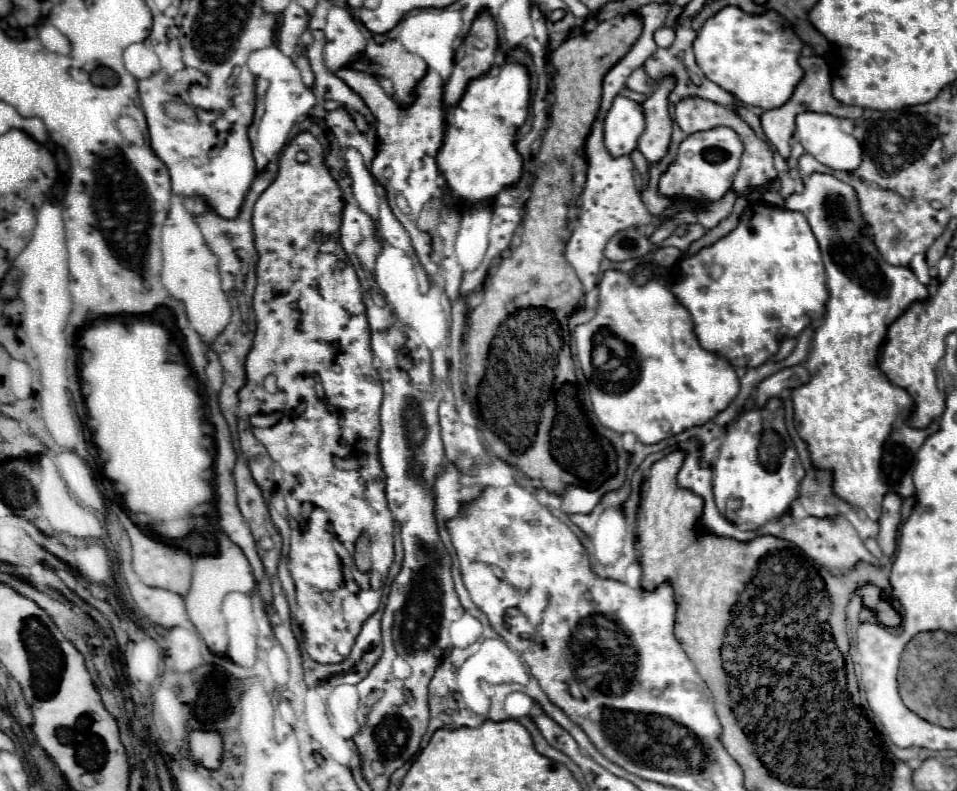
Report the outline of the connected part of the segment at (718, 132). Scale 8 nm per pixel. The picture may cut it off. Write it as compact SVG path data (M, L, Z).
M715 127L709 131L699 131L689 135L681 147L675 163L661 177L659 191L671 199L689 199L699 207L721 199L733 183L743 155L743 143L731 127Z

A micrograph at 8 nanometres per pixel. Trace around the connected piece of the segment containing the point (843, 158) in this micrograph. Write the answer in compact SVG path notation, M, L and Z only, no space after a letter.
M803 112L796 117L796 129L794 138L803 145L807 153L811 153L817 161L831 169L841 171L855 171L861 163L861 147L855 137L847 135L841 129L841 119L833 115L816 112Z

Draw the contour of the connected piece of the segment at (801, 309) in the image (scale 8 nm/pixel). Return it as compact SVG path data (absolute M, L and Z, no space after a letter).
M753 199L743 215L739 217L739 225L729 233L725 235L723 239L719 239L717 243L713 243L711 247L705 247L701 249L697 255L693 257L685 257L681 261L681 271L683 271L683 279L677 281L673 285L673 293L677 295L677 299L689 309L689 313L693 315L693 321L695 321L695 333L697 333L697 339L701 343L701 347L705 347L707 351L715 351L723 357L727 357L735 367L759 367L763 365L765 361L769 361L777 351L779 351L779 345L783 339L787 337L797 337L805 327L809 327L813 321L821 319L825 315L825 301L829 299L829 293L827 293L827 285L825 285L825 271L823 271L823 261L821 261L821 253L819 253L819 245L817 245L817 239L807 223L807 219L799 213L799 211L789 211L785 207L775 207L775 205L769 205L765 203L763 199Z

